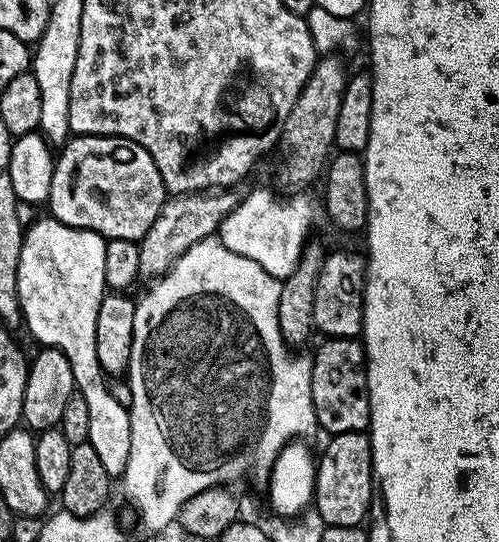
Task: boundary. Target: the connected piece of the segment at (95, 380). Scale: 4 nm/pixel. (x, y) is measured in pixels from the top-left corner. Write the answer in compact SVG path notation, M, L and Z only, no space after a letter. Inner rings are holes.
M45 216L28 226L24 235L22 252L18 266L19 304L24 326L47 349L60 350L70 360L74 372L77 393L86 401L89 409L88 442L98 452L102 465L113 480L123 479L126 460L130 460L130 416L129 407L124 406L111 394L106 386L107 377L97 360L95 325L98 307L107 291L105 284L107 239L92 230L74 229L64 225L56 218Z

